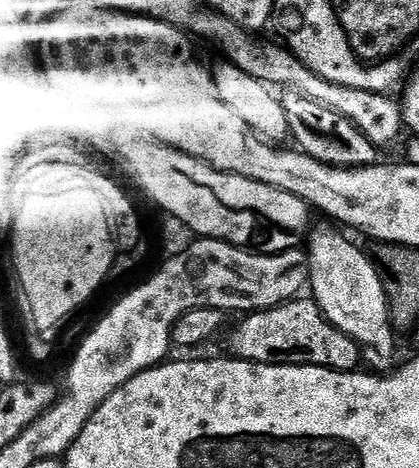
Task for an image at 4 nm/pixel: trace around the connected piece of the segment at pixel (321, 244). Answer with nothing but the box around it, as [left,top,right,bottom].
[308,233,396,354]

